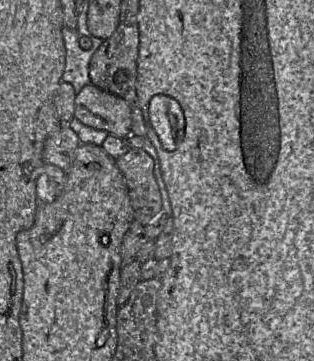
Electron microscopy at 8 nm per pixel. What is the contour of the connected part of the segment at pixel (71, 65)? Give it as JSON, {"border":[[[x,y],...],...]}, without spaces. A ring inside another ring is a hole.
{"border":[[[63,27],[62,35],[66,48],[66,64],[62,75],[62,82],[70,83],[78,94],[86,85],[90,84],[90,61],[103,44],[104,40],[98,37],[89,37],[92,41],[90,50],[83,50],[79,43],[77,28]]]}

